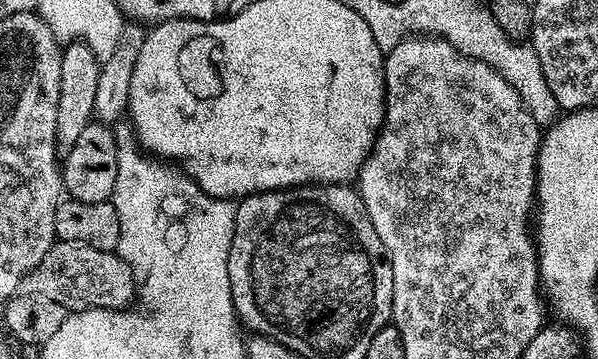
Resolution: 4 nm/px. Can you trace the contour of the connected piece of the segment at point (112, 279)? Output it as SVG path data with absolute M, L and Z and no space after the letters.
M57 240L43 254L43 262L25 275L20 291L26 296L43 298L47 302L59 302L70 313L86 312L92 308L116 308L125 310L135 300L135 281L131 270L116 251L95 250L95 246L83 246L79 242Z

